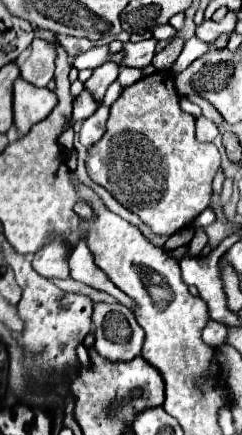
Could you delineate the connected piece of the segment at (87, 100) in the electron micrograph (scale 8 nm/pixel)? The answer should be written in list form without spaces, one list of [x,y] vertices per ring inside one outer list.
[[[83,90],[83,92],[75,98],[75,102],[73,102],[73,122],[75,122],[75,120],[89,118],[99,106],[101,106],[101,102],[97,102],[91,92]]]

